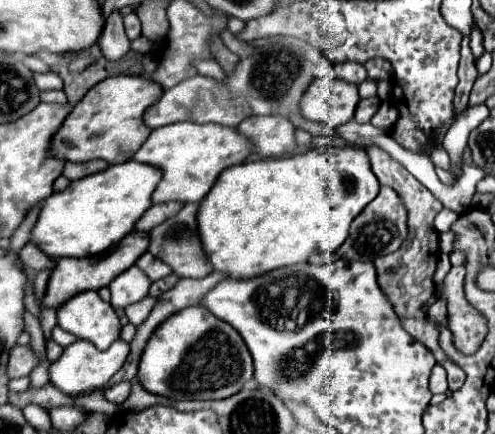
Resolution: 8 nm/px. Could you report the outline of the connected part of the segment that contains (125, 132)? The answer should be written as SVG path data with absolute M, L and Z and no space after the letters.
M119 75L97 83L87 95L71 109L63 125L51 137L51 155L61 161L93 161L103 159L109 165L125 163L149 137L151 129L143 123L143 111L163 95L157 83L141 75Z

